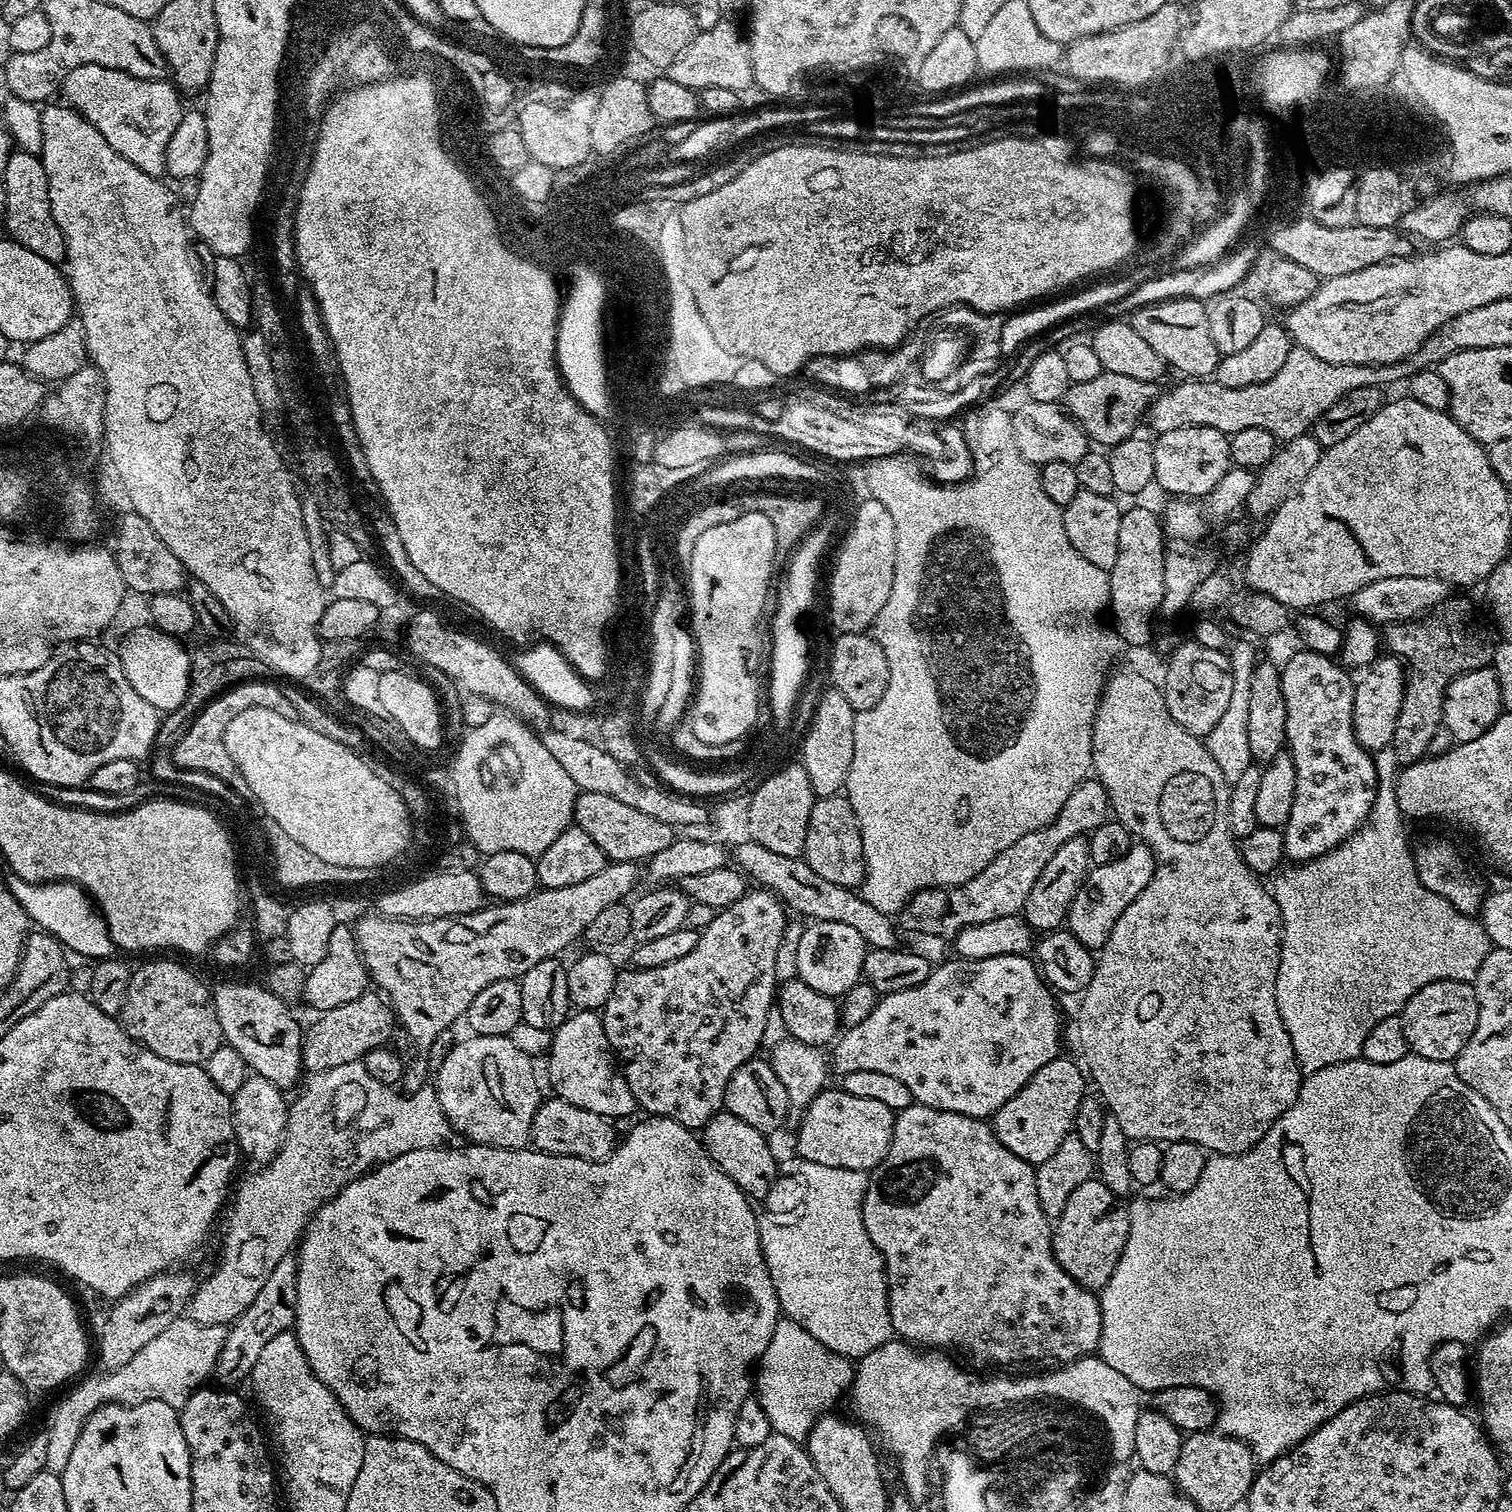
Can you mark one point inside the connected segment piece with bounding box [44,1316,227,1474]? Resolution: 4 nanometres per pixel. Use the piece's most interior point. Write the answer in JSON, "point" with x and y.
{"point":[170,1369]}

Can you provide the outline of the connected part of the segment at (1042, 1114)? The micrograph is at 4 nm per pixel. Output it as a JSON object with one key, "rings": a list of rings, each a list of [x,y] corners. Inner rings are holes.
{"rings":[[[1057,1058],[1046,1062],[1010,1102],[1006,1102],[991,1117],[992,1129],[996,1132],[998,1142],[1010,1150],[1010,1154],[1018,1154],[1027,1164],[1039,1166],[1062,1146],[1062,1142],[1073,1131],[1072,1123],[1078,1114],[1078,1106],[1086,1095],[1086,1072],[1079,1063]]]}

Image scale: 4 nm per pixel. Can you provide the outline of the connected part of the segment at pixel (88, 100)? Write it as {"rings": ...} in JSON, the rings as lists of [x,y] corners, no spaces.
{"rings":[[[84,65],[66,74],[62,88],[67,107],[73,108],[82,118],[86,118],[86,122],[90,122],[90,126],[94,126],[98,134],[102,134],[102,138],[106,138],[106,142],[110,142],[110,146],[114,146],[114,150],[122,154],[122,158],[134,162],[138,170],[151,176],[165,175],[166,146],[170,142],[170,134],[174,134],[178,122],[186,111],[185,105],[180,105],[181,93],[167,79],[147,80],[132,77],[120,69],[107,69],[102,65]]]}

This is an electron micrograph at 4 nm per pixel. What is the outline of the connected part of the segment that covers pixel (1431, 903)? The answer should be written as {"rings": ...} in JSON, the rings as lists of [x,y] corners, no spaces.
{"rings":[[[1394,750],[1375,753],[1376,801],[1370,819],[1334,850],[1297,863],[1289,872],[1277,871],[1270,880],[1284,931],[1276,979],[1278,1014],[1282,1014],[1304,1074],[1357,1059],[1364,1051],[1366,1034],[1382,1018],[1399,1016],[1422,986],[1439,980],[1475,981],[1478,966],[1494,947],[1476,916],[1462,914],[1446,898],[1422,886],[1414,848],[1411,843],[1408,845],[1408,832],[1404,829],[1406,817],[1398,806],[1396,777],[1402,765],[1392,764],[1393,753]]]}

